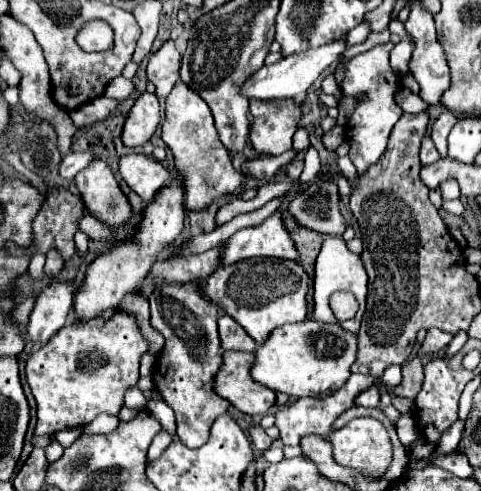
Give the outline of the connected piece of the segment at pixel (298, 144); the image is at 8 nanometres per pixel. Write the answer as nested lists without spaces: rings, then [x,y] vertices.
[[[299,128],[293,136],[293,150],[295,152],[303,152],[309,148],[309,132],[305,128]]]

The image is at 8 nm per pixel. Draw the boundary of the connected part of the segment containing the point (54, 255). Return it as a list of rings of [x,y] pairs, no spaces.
[[[49,250],[47,252],[47,262],[45,262],[45,274],[51,276],[51,278],[57,278],[61,268],[63,268],[63,256],[55,250]]]

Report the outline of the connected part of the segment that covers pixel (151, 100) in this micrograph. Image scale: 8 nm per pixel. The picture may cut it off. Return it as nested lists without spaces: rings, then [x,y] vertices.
[[[143,92],[127,114],[121,140],[127,148],[137,148],[149,142],[159,124],[159,100],[151,92]]]

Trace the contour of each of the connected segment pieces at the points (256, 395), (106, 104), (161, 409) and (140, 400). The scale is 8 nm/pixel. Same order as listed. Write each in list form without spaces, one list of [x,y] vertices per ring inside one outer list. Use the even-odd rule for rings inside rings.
[[[223,352],[223,366],[215,378],[215,392],[245,414],[265,414],[275,404],[275,392],[249,376],[253,352]]]
[[[99,96],[75,110],[69,112],[69,116],[73,116],[73,124],[77,128],[85,128],[85,126],[93,126],[95,122],[107,118],[109,112],[113,112],[117,108],[117,100],[111,100],[111,98],[105,98],[105,96]]]
[[[151,400],[147,404],[147,410],[161,422],[163,428],[167,428],[167,430],[175,428],[175,414],[163,400]]]
[[[133,386],[133,388],[125,394],[125,406],[127,406],[127,408],[139,408],[139,410],[143,410],[145,404],[147,404],[147,398],[143,396],[143,392],[141,392],[137,386]]]

